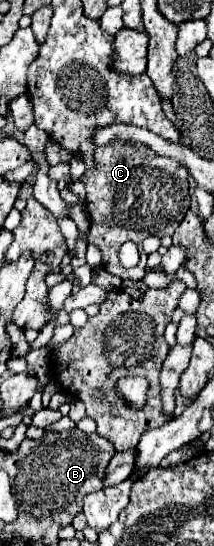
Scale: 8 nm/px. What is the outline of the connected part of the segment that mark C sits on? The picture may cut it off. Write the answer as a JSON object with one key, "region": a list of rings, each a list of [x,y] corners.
{"region":[[[111,141],[105,147],[97,147],[93,153],[93,167],[87,167],[81,175],[81,183],[87,189],[85,207],[91,217],[89,241],[103,253],[103,269],[121,279],[139,281],[145,275],[147,253],[139,249],[141,259],[135,267],[125,269],[119,263],[117,251],[123,241],[133,241],[141,247],[141,241],[149,235],[173,235],[183,215],[189,211],[189,173],[175,159],[159,157],[141,143]]]}

